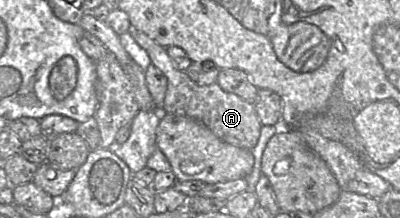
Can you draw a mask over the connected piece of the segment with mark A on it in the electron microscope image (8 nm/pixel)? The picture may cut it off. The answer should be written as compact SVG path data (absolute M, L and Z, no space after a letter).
M131 29L128 33L148 53L152 65L160 69L168 80L163 105L164 112L195 119L211 130L220 140L234 146L249 150L256 146L262 124L251 103L234 93L224 91L217 83L198 85L185 71L176 68L166 49L156 41L136 29Z

